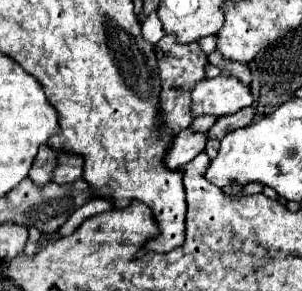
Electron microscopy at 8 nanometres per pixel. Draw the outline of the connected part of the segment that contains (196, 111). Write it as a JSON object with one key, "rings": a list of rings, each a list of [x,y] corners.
{"rings":[[[229,76],[205,78],[197,82],[197,86],[191,92],[193,118],[199,118],[199,116],[219,118],[225,114],[233,114],[239,108],[245,108],[251,104],[253,104],[253,96],[249,86]]]}

